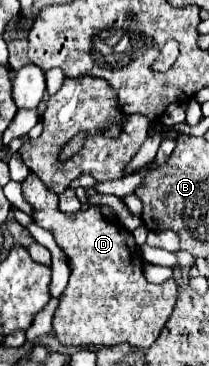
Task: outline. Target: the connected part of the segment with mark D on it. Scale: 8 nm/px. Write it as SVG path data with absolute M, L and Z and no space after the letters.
M30 173L28 179L22 183L22 191L26 201L34 205L34 221L54 235L56 243L66 253L66 259L70 265L70 281L54 313L54 331L58 341L66 347L118 345L118 343L130 343L134 347L150 347L160 335L162 327L166 325L174 309L174 299L178 289L174 279L166 281L164 285L148 283L142 273L144 259L142 259L140 247L134 241L134 235L122 225L114 225L108 219L104 219L98 207L92 205L90 209L80 209L76 213L60 213L56 209L58 195L52 193L34 173Z

